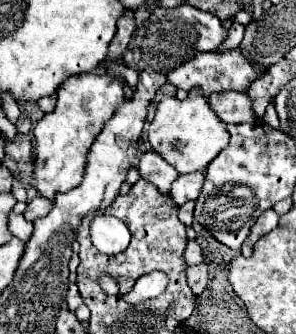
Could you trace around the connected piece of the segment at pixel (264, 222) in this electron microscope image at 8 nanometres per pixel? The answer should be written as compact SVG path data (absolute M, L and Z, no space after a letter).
M267 210L267 212L263 212L263 214L257 218L257 222L255 222L253 230L249 232L249 236L245 238L245 244L241 246L241 254L243 254L243 256L251 256L253 244L255 244L261 236L265 236L267 232L275 230L277 224L279 224L279 216L275 214L275 210Z

